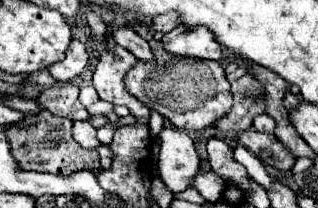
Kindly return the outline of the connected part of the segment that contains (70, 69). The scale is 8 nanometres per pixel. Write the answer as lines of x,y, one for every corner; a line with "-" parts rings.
73,39
71,45
69,45
69,49
67,49
65,59
59,61
59,63
53,63
53,65
49,67
49,73
53,75
53,79
67,83
69,79
77,77
77,75
85,69
87,59
89,59
89,57
87,57
85,45
83,45
81,41
77,41
77,39

